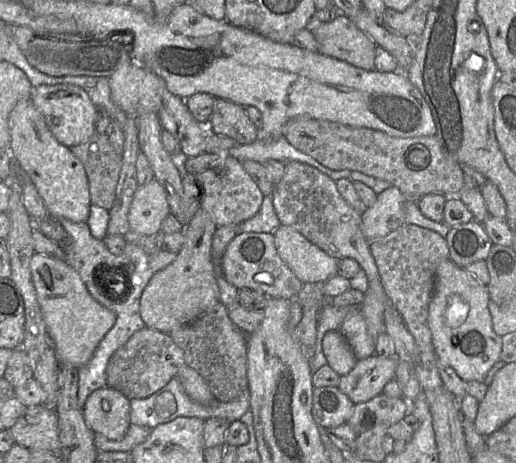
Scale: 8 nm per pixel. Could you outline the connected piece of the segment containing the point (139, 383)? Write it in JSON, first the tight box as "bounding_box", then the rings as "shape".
{"bounding_box":[107,327,185,399],"shape":[[[148,327],[134,333],[110,358],[107,385],[128,399],[147,398],[163,388],[185,364],[183,351],[168,333]]]}

